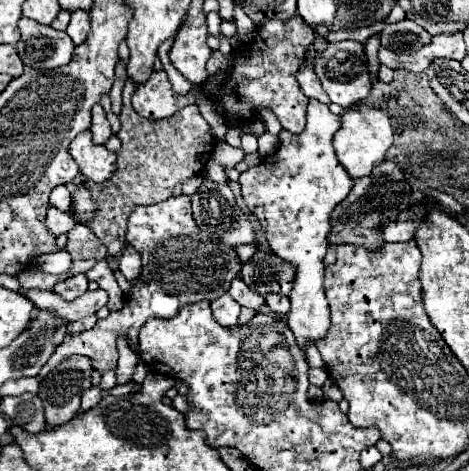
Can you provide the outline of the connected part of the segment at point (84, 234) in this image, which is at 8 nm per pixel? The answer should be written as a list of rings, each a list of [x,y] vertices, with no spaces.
[[[75,224],[75,228],[69,232],[69,242],[67,242],[65,250],[73,258],[73,268],[69,270],[69,274],[87,272],[97,262],[105,260],[105,256],[107,256],[103,242],[85,224]]]

